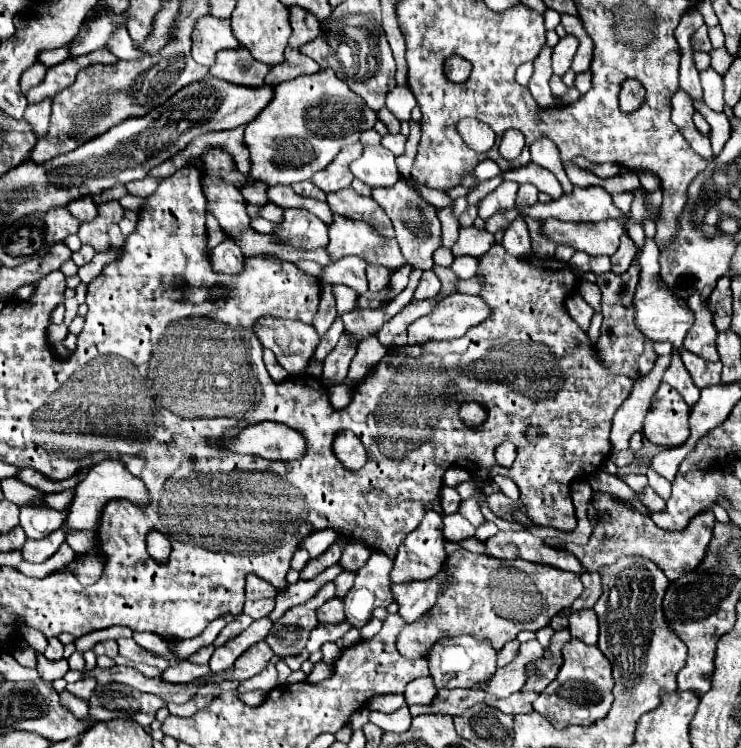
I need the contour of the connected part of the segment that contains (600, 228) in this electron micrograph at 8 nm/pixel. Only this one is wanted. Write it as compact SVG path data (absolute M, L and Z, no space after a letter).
M545 220L543 232L547 238L557 244L569 244L575 250L587 252L591 256L613 256L619 248L619 238L625 234L623 222L561 222L561 220Z

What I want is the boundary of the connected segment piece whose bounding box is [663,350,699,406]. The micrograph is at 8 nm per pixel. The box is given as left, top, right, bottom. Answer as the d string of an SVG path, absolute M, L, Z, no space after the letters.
M673 350L673 362L667 368L667 372L663 374L663 382L673 386L685 398L685 402L689 402L689 406L693 406L699 400L699 390L693 384L693 380L689 378L689 372L685 370L685 366L679 358L679 350Z

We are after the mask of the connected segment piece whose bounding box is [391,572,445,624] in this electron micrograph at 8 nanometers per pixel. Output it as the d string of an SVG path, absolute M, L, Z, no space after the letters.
M441 572L423 582L391 584L393 602L399 606L399 616L409 624L419 620L435 604L437 590L441 590L443 580L445 580L445 574Z

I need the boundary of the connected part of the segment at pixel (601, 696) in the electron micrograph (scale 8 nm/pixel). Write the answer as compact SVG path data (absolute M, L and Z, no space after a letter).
M573 638L563 646L563 666L557 678L539 694L539 698L533 702L533 708L559 730L571 724L591 726L607 716L613 702L613 686L611 662L605 658L605 654L597 646L589 646Z

